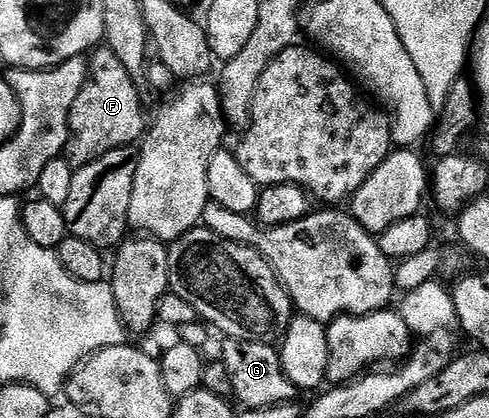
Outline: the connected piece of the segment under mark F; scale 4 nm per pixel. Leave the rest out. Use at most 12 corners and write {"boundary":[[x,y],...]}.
{"boundary":[[95,48],[70,112],[68,160],[137,146],[144,103],[114,52]]}

